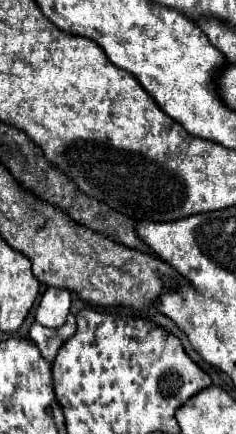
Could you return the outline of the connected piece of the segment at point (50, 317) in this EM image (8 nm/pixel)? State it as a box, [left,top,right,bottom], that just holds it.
[36,288,70,328]

